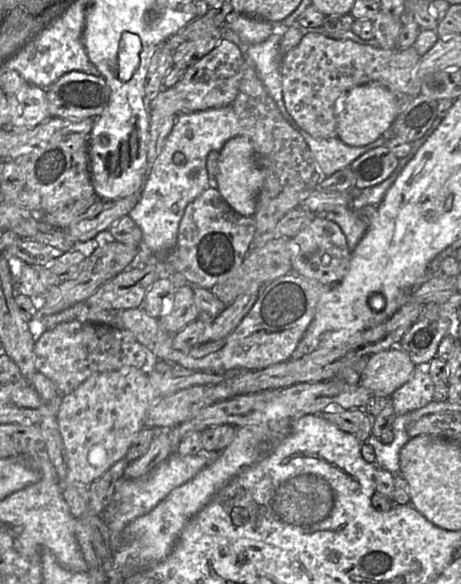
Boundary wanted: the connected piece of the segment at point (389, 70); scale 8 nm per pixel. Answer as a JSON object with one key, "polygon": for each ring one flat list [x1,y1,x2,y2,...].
{"polygon":[[306,33,300,42,284,55,281,67,281,83,284,105,297,125,314,138,329,139,337,137,335,103,350,89,379,82,398,98,404,96,412,75,418,69,421,56,413,46,406,49,383,49,362,45,352,40,337,40,321,33]]}

